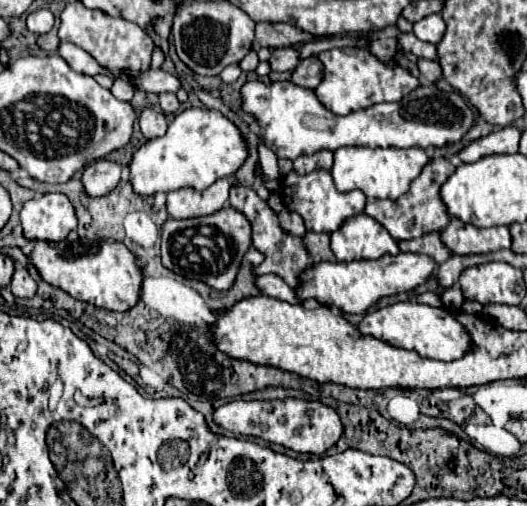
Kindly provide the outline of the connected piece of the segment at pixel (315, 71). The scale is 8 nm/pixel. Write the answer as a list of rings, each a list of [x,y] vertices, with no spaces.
[[[318,57],[300,61],[300,65],[292,73],[292,83],[296,83],[298,87],[316,89],[320,81],[322,81],[322,63],[318,61]]]

